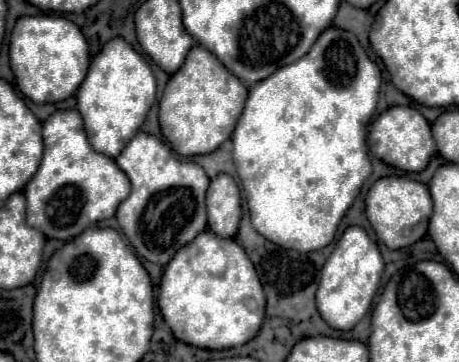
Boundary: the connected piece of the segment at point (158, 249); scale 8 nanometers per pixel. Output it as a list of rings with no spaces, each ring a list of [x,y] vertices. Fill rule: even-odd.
[[[137,132],[125,146],[125,150],[115,158],[115,162],[131,180],[131,194],[117,208],[117,222],[141,258],[165,266],[179,248],[183,248],[187,242],[191,242],[197,234],[201,234],[207,228],[205,192],[209,186],[209,176],[199,164],[177,160],[157,136],[145,132]]]

